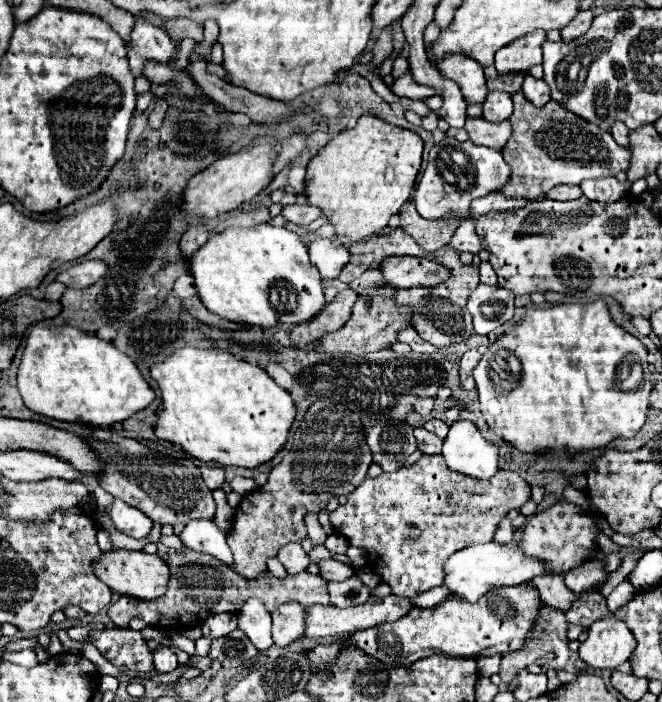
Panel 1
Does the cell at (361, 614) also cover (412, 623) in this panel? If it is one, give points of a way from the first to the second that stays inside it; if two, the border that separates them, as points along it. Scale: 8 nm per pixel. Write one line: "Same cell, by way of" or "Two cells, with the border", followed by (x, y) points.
Two cells, with the border (351, 634), (354, 634), (356, 631), (375, 628), (376, 625), (384, 624), (385, 622), (400, 620), (400, 617), (405, 617), (408, 611), (415, 606)

